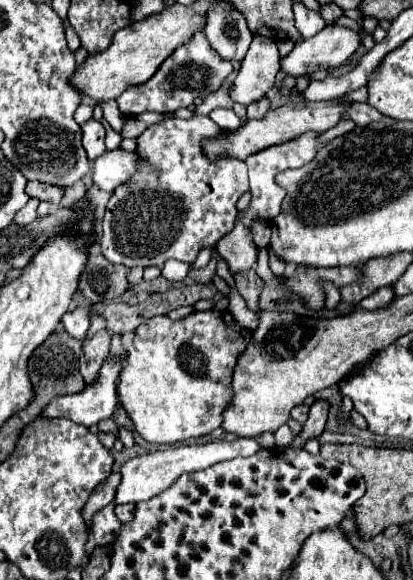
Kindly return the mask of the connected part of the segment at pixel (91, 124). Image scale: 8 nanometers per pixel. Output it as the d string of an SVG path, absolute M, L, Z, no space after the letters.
M88 120L82 124L82 146L84 146L90 162L106 152L104 134L106 134L104 126L96 120Z

